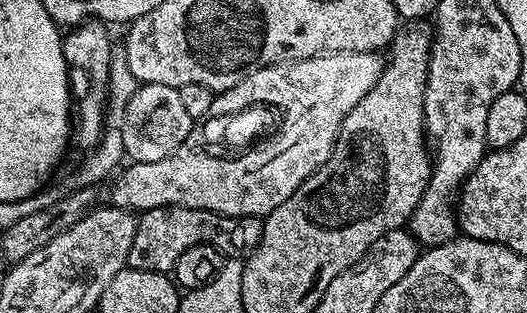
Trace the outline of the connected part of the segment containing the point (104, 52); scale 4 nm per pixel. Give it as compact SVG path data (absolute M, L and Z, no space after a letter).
M93 19L75 25L62 38L66 69L70 73L70 91L76 98L76 116L72 121L72 137L87 147L98 144L106 123L107 93L109 91L110 62L116 50L110 46L110 33L105 24Z

